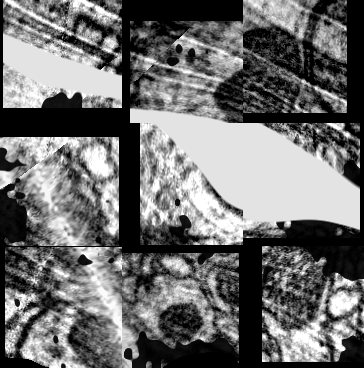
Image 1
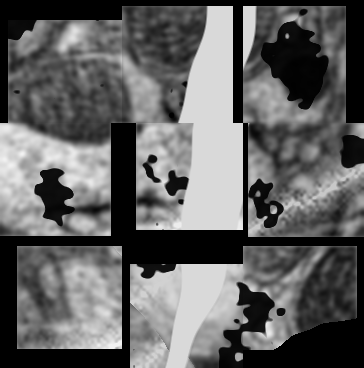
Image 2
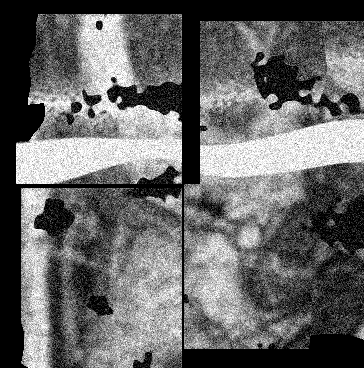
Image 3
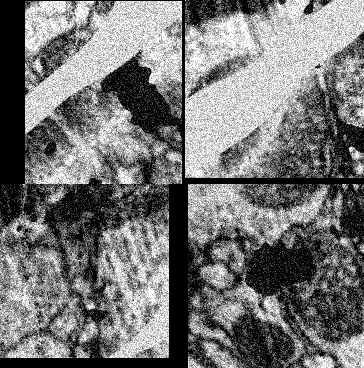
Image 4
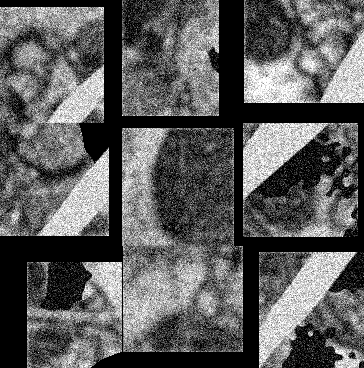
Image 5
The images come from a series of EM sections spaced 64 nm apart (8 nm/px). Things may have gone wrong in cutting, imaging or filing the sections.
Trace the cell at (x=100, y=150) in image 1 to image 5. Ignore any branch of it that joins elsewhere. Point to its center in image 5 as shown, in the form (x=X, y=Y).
(x=207, y=303)

